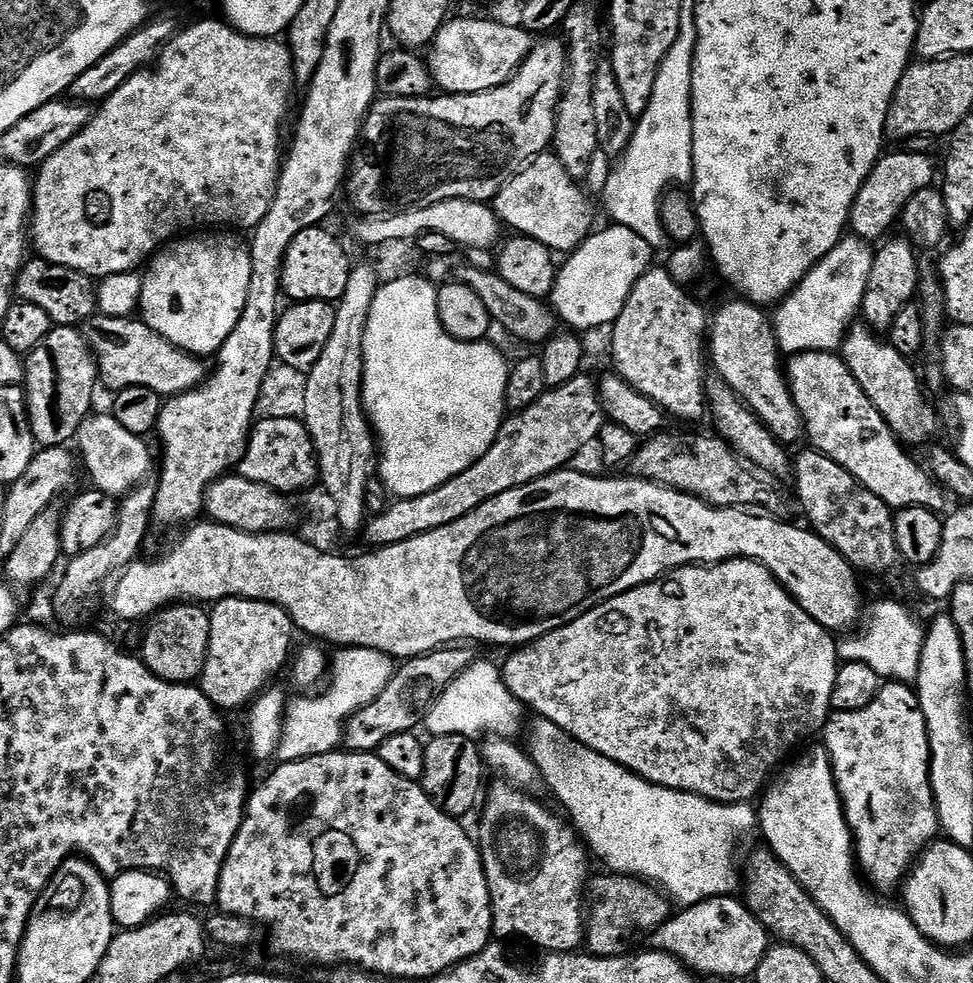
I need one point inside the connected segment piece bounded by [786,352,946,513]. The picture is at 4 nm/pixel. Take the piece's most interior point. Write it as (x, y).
(839, 421)

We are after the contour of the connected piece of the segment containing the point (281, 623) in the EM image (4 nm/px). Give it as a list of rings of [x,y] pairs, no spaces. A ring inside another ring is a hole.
[[[261,600],[215,601],[210,608],[210,642],[198,686],[218,710],[247,709],[275,681],[280,667],[289,663],[292,632],[291,618],[278,606]]]

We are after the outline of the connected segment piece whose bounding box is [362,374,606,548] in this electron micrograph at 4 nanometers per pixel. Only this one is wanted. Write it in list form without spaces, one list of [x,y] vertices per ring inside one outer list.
[[[587,374],[575,376],[570,382],[566,382],[557,388],[548,388],[537,398],[529,408],[521,412],[509,415],[500,425],[498,434],[478,462],[474,462],[462,474],[450,478],[442,486],[430,490],[424,495],[401,497],[393,501],[387,510],[378,516],[369,517],[362,529],[362,537],[372,544],[371,547],[388,547],[398,542],[409,540],[412,537],[428,533],[430,530],[441,529],[442,526],[452,525],[458,518],[465,517],[478,506],[484,504],[490,498],[498,494],[506,494],[506,490],[514,490],[518,486],[526,486],[538,478],[548,476],[552,472],[559,472],[568,464],[588,443],[595,441],[600,435],[601,428],[606,423],[604,409],[600,407],[598,384],[591,380]]]

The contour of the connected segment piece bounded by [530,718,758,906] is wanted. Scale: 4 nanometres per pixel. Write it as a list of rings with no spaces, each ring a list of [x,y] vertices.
[[[536,718],[533,719],[533,721],[530,755],[542,774],[547,791],[549,793],[552,791],[553,794],[560,799],[561,806],[568,811],[569,817],[567,816],[567,819],[570,821],[571,827],[575,829],[579,839],[587,845],[590,852],[590,847],[592,847],[593,854],[596,855],[598,859],[604,860],[605,866],[608,867],[605,869],[622,876],[634,876],[637,880],[648,881],[649,884],[659,888],[673,905],[680,904],[676,906],[696,904],[700,900],[710,899],[711,896],[726,896],[737,891],[738,864],[736,868],[736,847],[739,846],[740,839],[743,838],[744,832],[750,831],[751,828],[755,829],[758,824],[758,812],[751,803],[717,804],[714,800],[708,800],[704,796],[696,796],[692,792],[679,792],[673,788],[651,784],[648,780],[643,780],[640,776],[635,776],[630,770],[626,770],[618,762],[614,762],[610,758],[606,758],[602,754],[598,754],[594,750],[582,746],[573,736],[567,736],[562,729],[558,726],[554,726],[554,722],[543,718]]]

